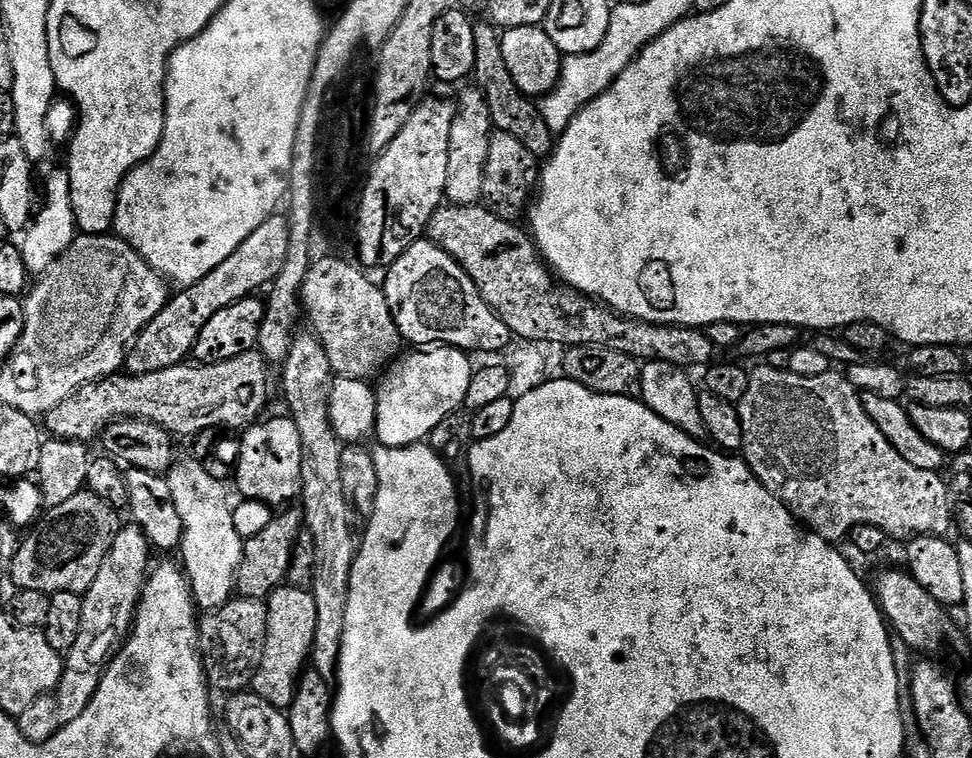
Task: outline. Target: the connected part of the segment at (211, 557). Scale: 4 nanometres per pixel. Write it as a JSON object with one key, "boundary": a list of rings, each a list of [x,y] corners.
{"boundary":[[[199,459],[173,463],[166,479],[184,527],[178,549],[178,555],[184,559],[182,571],[190,585],[195,607],[205,613],[214,612],[233,599],[245,542],[234,528],[233,505],[228,504],[225,481],[210,478]]]}

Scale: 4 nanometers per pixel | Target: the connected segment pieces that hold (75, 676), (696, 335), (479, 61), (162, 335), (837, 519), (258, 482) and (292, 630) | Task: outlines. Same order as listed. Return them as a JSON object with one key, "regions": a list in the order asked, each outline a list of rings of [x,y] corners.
{"regions":[[[[133,524],[121,527],[114,538],[110,553],[102,560],[93,585],[83,593],[82,626],[78,630],[78,638],[74,638],[74,646],[64,656],[62,678],[54,693],[56,719],[61,725],[74,722],[74,718],[78,718],[78,714],[82,714],[86,706],[90,706],[100,679],[104,676],[104,669],[108,667],[108,661],[120,651],[124,641],[128,639],[144,586],[147,584],[152,564],[150,554],[151,544],[139,527]]],[[[448,204],[433,214],[426,233],[427,239],[466,270],[474,286],[478,286],[478,294],[506,322],[513,337],[563,344],[565,349],[597,344],[641,362],[673,364],[681,370],[704,370],[717,359],[718,349],[705,329],[645,324],[643,320],[621,316],[578,291],[564,286],[556,288],[557,281],[535,240],[520,227],[519,223],[498,218],[483,206]]],[[[482,22],[476,24],[474,30],[474,70],[472,76],[476,80],[475,87],[486,98],[486,106],[490,106],[492,127],[497,132],[514,134],[530,154],[538,158],[552,155],[554,133],[546,126],[546,118],[542,118],[539,103],[533,97],[522,94],[514,78],[510,78],[510,70],[506,70],[506,62],[502,59],[501,33],[495,24]]],[[[273,214],[222,266],[214,266],[206,278],[191,284],[189,288],[180,288],[169,299],[168,305],[136,335],[136,340],[126,352],[126,372],[129,376],[154,374],[158,370],[166,370],[170,366],[185,363],[194,350],[194,342],[198,342],[198,334],[202,334],[202,326],[218,314],[218,310],[226,310],[226,306],[234,306],[234,302],[246,300],[257,295],[259,288],[272,286],[286,263],[287,250],[290,245],[289,221],[280,214]]],[[[765,362],[759,366],[760,368],[753,367],[749,371],[746,395],[742,397],[742,402],[738,406],[742,422],[742,442],[744,443],[742,459],[748,469],[752,471],[752,475],[759,478],[763,482],[764,488],[770,490],[770,494],[774,494],[774,498],[781,500],[792,511],[793,516],[807,531],[814,532],[829,542],[843,541],[848,532],[854,530],[854,526],[863,524],[878,526],[878,530],[882,530],[893,541],[901,540],[901,542],[907,542],[917,536],[947,537],[948,531],[950,533],[953,531],[954,500],[950,495],[949,481],[945,477],[943,480],[943,475],[940,472],[918,470],[918,466],[910,466],[910,462],[906,462],[906,458],[902,458],[902,454],[898,454],[898,450],[894,450],[894,446],[890,446],[886,434],[882,434],[882,430],[878,430],[878,426],[874,426],[874,422],[870,422],[870,414],[866,414],[866,410],[862,406],[860,393],[849,382],[843,371],[833,370],[826,374],[818,374],[818,378],[798,378],[798,374],[782,369],[772,369]]],[[[287,415],[267,420],[251,425],[241,435],[245,436],[240,440],[240,457],[234,460],[234,485],[245,501],[257,500],[269,506],[288,506],[300,494],[302,438],[298,434],[298,426]]],[[[281,586],[268,597],[266,607],[268,640],[264,644],[264,653],[260,655],[260,665],[252,673],[250,688],[258,694],[258,698],[266,698],[270,706],[286,710],[292,704],[296,685],[300,683],[300,677],[312,654],[318,606],[309,589]]]]}

